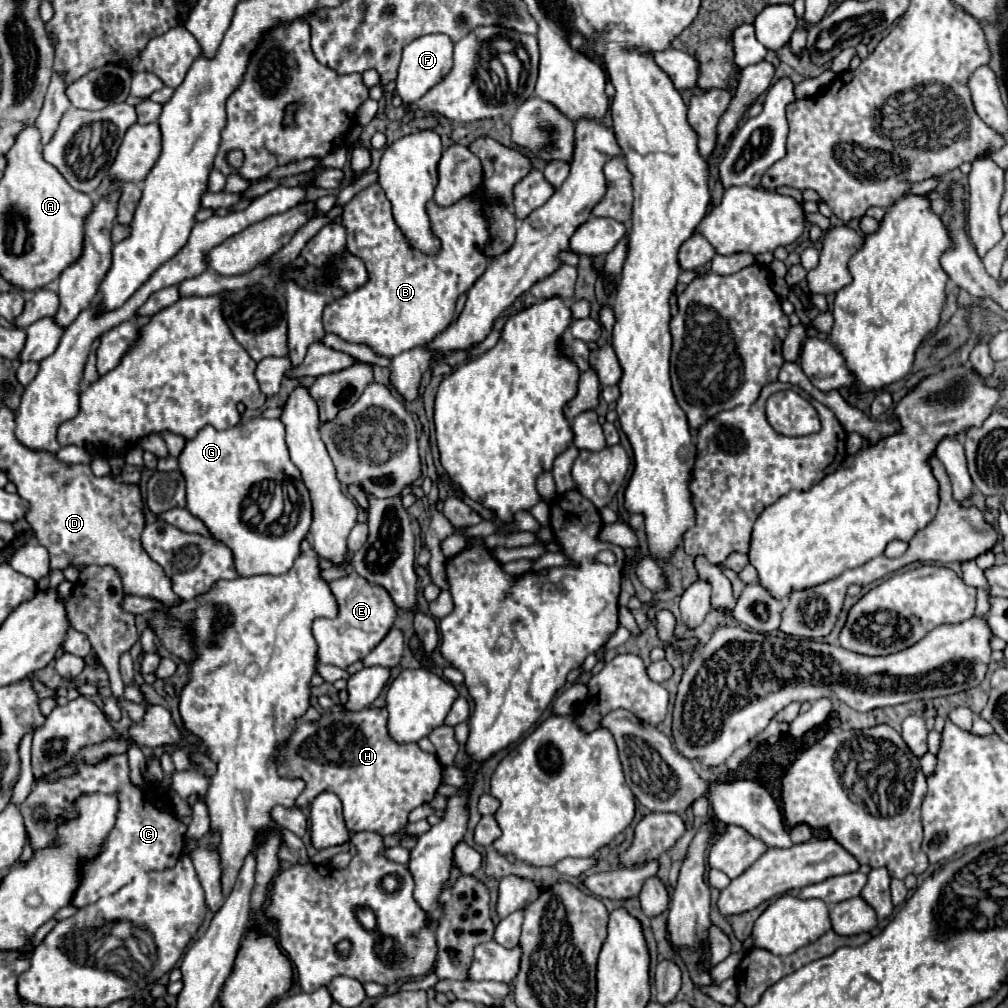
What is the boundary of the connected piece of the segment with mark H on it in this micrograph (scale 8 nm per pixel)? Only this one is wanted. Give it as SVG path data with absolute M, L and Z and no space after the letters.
M364 708L360 712L334 710L324 712L318 722L300 724L290 736L286 748L280 752L280 774L288 778L302 778L306 782L304 792L298 796L298 808L310 804L316 792L336 792L344 804L344 820L350 832L374 830L380 836L400 832L408 824L408 814L420 806L434 800L436 790L442 784L442 764L436 754L420 750L418 744L396 744L388 736L388 710L386 708Z

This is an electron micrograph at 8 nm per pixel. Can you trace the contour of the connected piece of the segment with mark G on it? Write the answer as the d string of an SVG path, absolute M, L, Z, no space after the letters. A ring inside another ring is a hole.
M256 418L246 424L238 424L228 430L216 430L204 426L196 438L186 440L184 450L178 456L178 466L186 478L186 508L192 516L200 518L216 540L226 544L236 562L240 576L256 574L284 574L292 568L300 554L300 542L306 538L312 522L312 510L308 492L302 484L300 470L294 466L284 440L284 424L280 420ZM294 478L294 488L300 492L298 522L288 526L288 532L280 536L260 534L251 528L244 528L241 519L244 496L248 496L254 484L263 480L284 480Z

